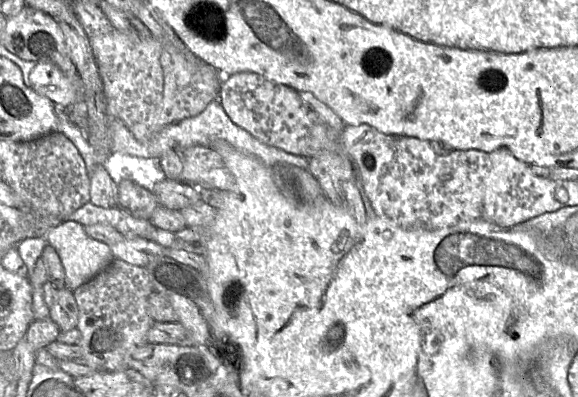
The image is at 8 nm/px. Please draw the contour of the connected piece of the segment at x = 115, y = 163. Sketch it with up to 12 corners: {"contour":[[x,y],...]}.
{"contour":[[115,152],[104,162],[111,179],[152,190],[166,178],[161,158]]}

